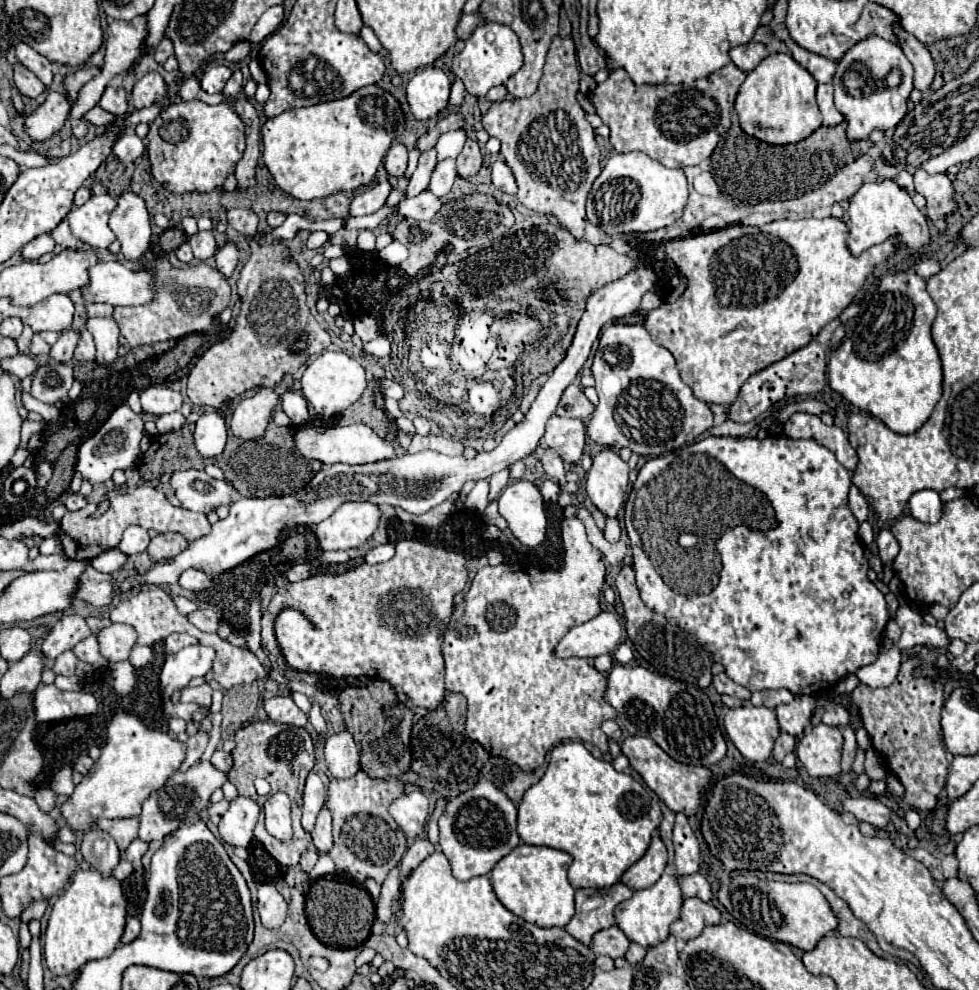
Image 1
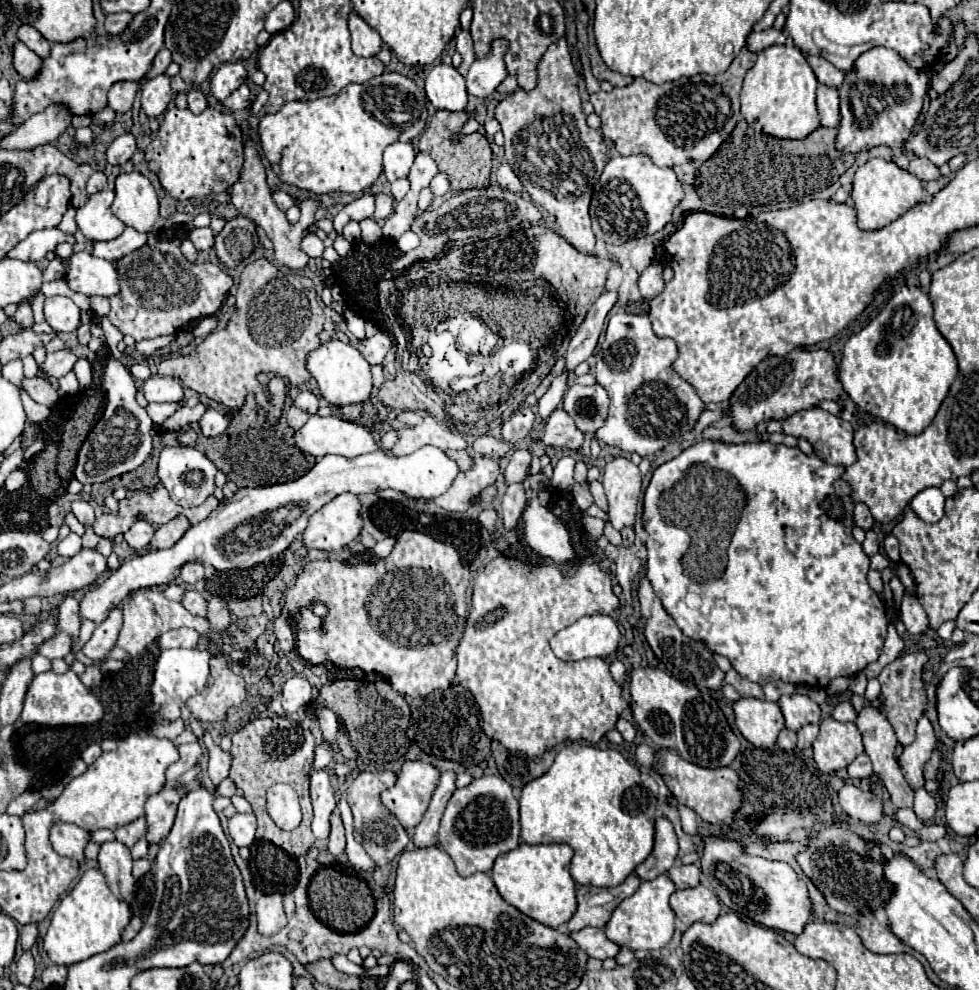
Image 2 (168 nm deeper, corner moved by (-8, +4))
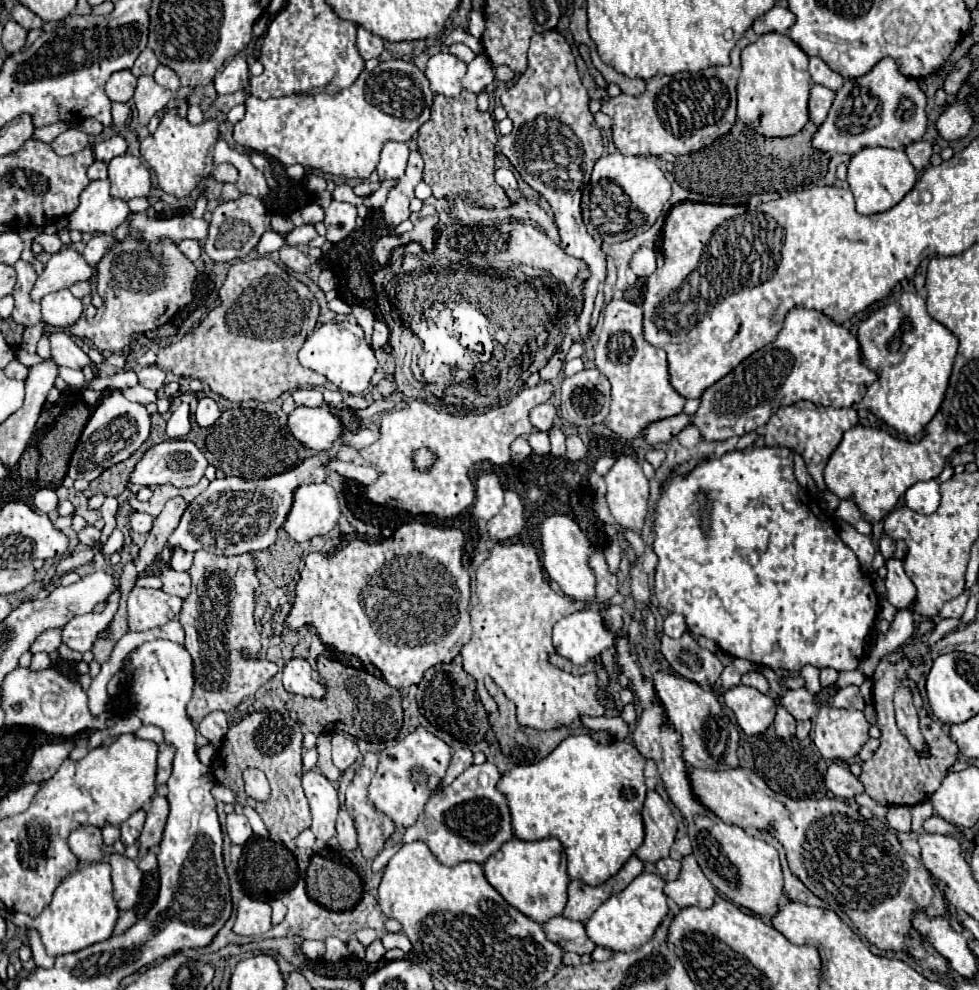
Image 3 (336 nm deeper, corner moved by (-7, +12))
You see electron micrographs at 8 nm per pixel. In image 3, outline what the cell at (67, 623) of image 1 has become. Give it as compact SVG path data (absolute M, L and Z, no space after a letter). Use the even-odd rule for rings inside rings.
M61 630L43 632L31 646L31 652L53 652L61 646Z

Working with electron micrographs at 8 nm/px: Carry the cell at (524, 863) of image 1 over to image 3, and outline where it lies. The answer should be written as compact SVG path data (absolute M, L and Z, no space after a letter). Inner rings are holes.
M511 838L497 854L483 864L489 884L517 910L533 918L535 922L547 922L561 916L567 904L569 874L563 856L563 844L557 838L543 838L537 842L525 842Z

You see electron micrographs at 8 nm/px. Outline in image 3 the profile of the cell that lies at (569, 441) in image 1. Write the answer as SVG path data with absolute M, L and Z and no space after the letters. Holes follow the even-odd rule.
M547 402L547 404L539 404L537 408L531 410L531 424L537 428L537 430L543 430L543 432L549 432L555 424L555 418L557 418L557 408Z

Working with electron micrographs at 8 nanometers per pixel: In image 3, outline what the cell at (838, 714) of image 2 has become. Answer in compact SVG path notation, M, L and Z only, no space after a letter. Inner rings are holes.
M857 686L841 688L841 690L833 696L833 706L845 708L845 710L863 710L863 708L865 708L863 698L861 698Z

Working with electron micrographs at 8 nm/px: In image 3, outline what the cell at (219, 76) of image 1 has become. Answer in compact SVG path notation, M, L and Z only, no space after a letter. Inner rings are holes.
M235 56L231 62L225 64L221 72L215 74L215 90L217 94L231 94L235 90L249 88L249 70L247 62L241 56Z

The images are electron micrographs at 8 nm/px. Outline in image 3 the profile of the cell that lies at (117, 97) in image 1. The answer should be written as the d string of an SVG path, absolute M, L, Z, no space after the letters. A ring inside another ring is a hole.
M121 70L107 80L105 92L113 102L129 102L133 98L135 84L137 84L137 78L131 74L131 70Z

